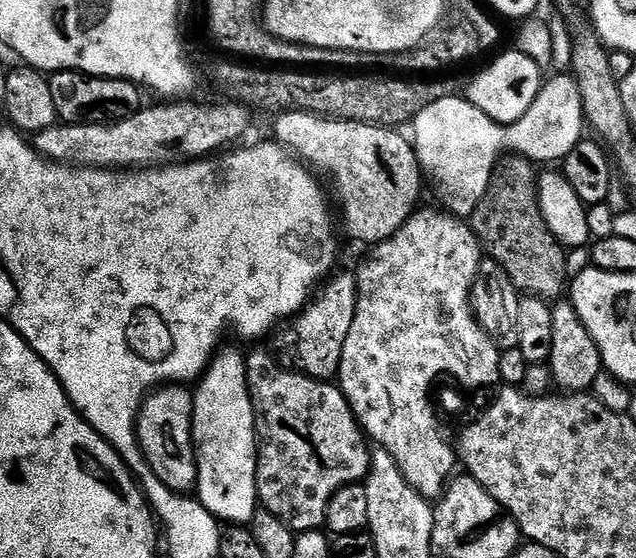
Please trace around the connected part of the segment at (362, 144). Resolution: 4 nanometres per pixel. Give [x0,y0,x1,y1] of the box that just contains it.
[273,111,424,243]

